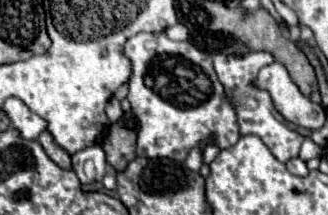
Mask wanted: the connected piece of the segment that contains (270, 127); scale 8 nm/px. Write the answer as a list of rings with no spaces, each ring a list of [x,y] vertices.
[[[248,52],[244,56],[236,56],[236,54],[216,54],[214,56],[214,70],[218,74],[218,80],[224,84],[226,88],[226,96],[230,96],[230,102],[236,106],[236,114],[238,114],[238,126],[240,126],[240,134],[256,134],[258,138],[262,138],[262,142],[270,148],[270,152],[280,160],[286,162],[294,156],[298,156],[300,146],[304,136],[300,136],[298,132],[290,130],[284,122],[280,122],[272,112],[272,100],[270,94],[256,88],[254,80],[256,74],[262,66],[272,64],[274,58],[270,52]]]

